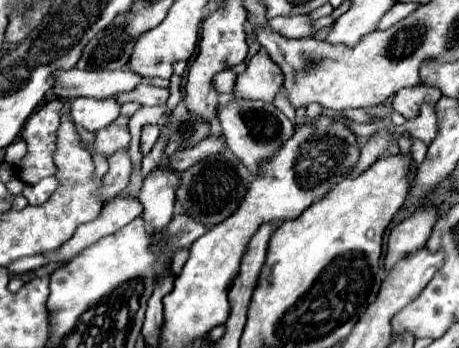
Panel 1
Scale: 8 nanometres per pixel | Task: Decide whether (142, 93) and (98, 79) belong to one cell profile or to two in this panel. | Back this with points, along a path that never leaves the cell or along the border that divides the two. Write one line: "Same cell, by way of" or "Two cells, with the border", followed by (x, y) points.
Two cells, with the border (115, 97), (118, 94), (131, 92), (132, 90), (135, 90), (140, 84), (149, 82)

